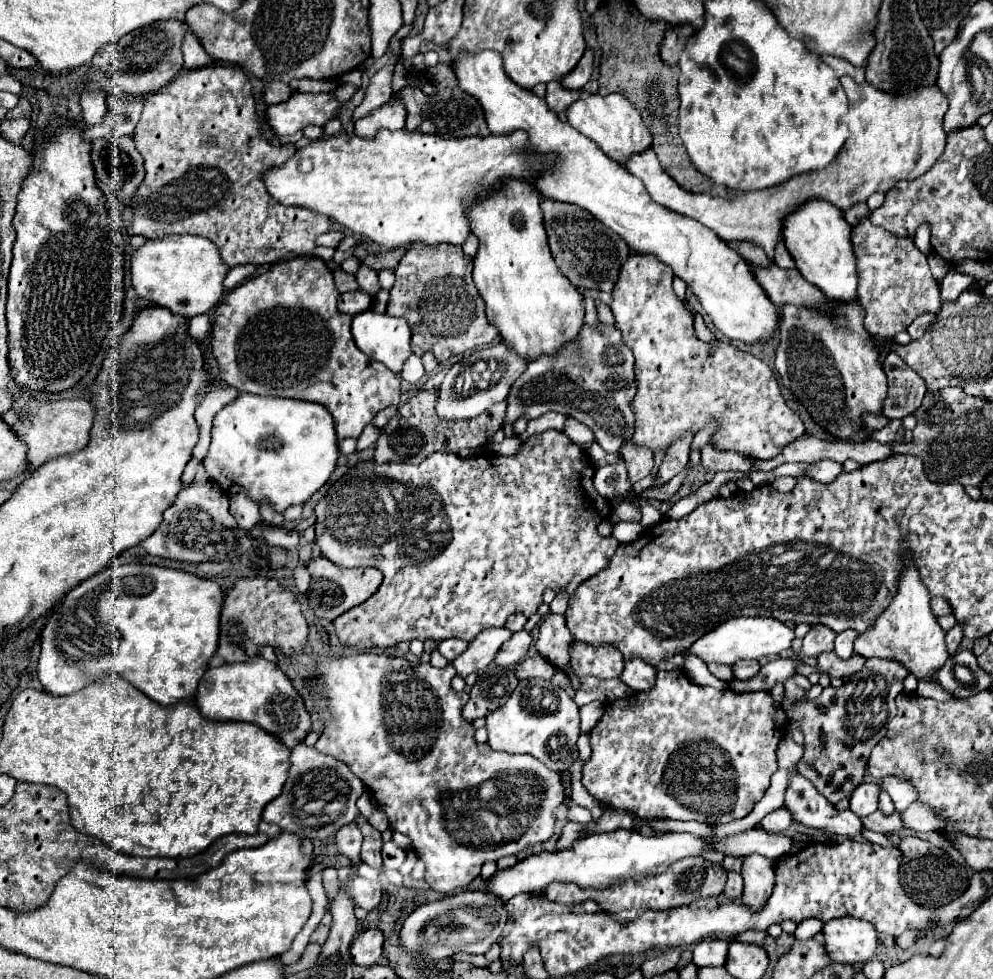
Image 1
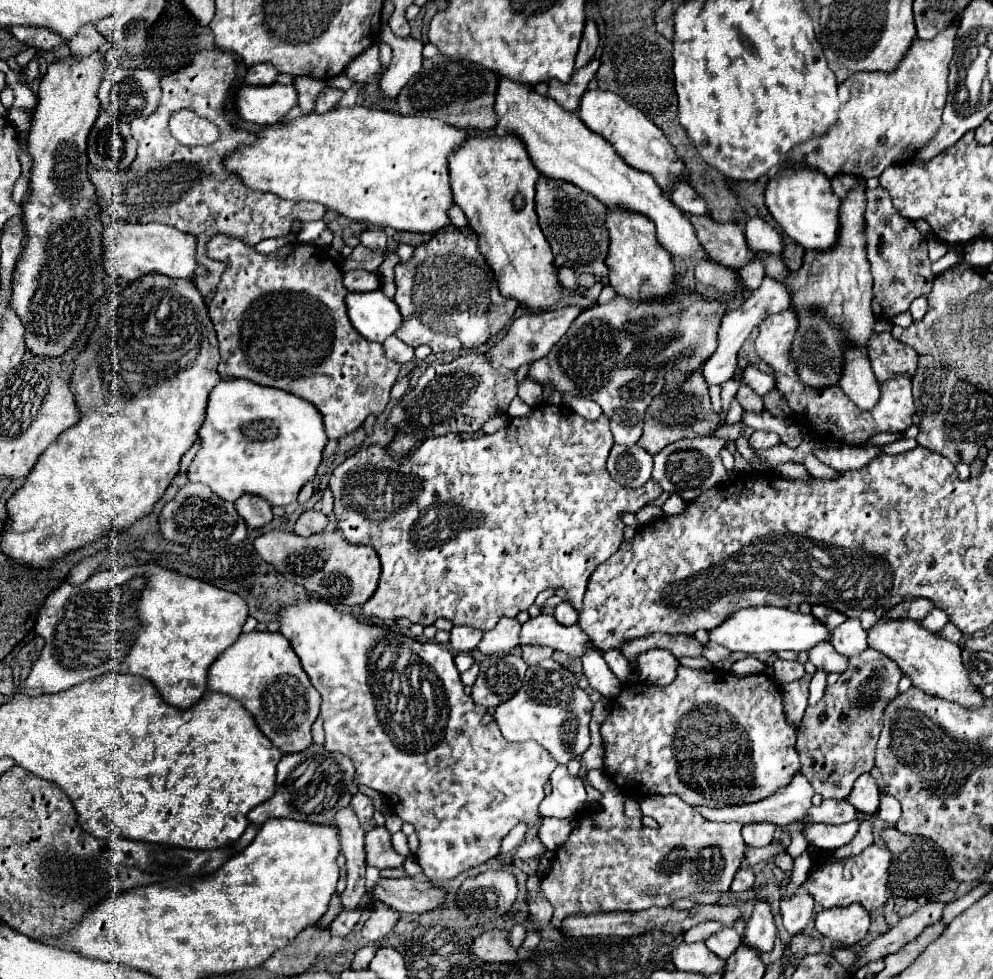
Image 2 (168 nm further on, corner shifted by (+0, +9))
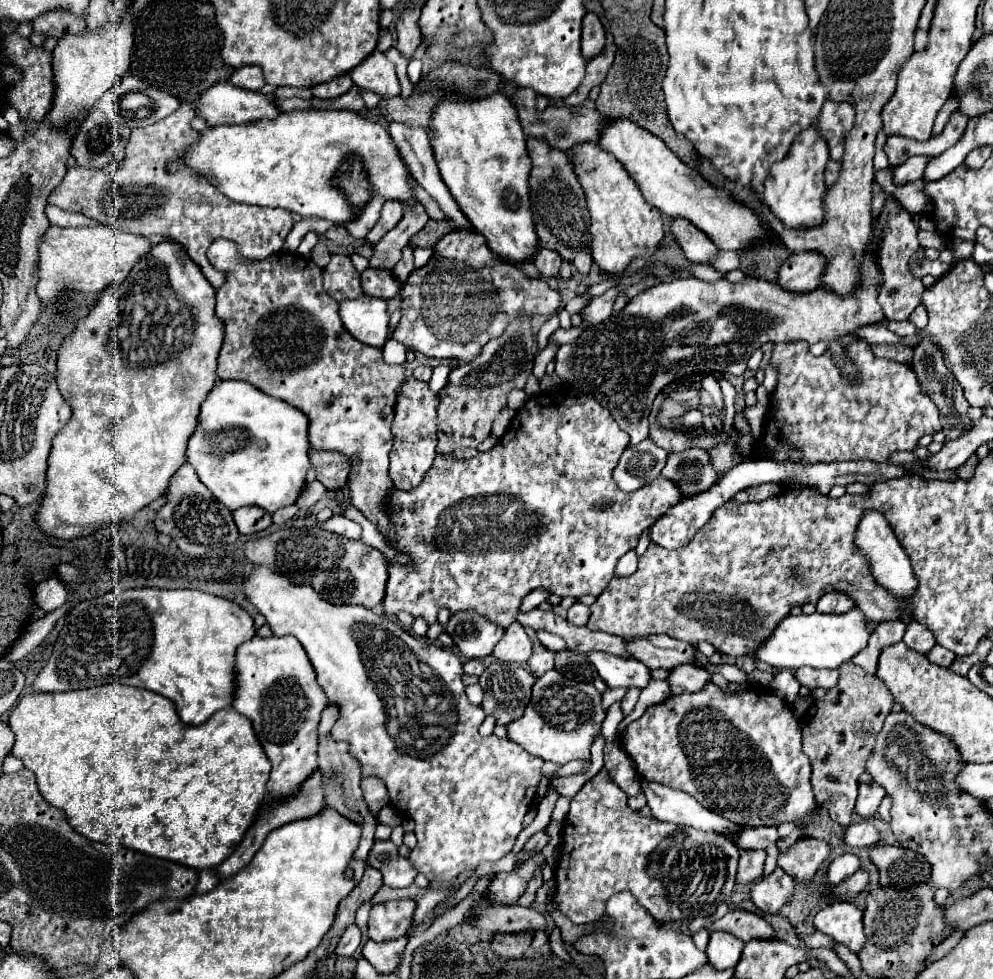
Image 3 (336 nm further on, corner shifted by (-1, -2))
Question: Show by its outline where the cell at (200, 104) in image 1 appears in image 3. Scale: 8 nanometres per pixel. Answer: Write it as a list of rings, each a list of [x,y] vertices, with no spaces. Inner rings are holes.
[[[182,100],[178,110],[166,120],[132,130],[124,150],[122,168],[108,172],[108,168],[88,170],[82,166],[70,166],[60,186],[48,196],[48,202],[66,212],[80,212],[116,230],[140,236],[162,234],[182,244],[188,256],[200,266],[206,280],[218,288],[224,282],[224,274],[212,268],[206,258],[206,250],[216,238],[234,240],[242,256],[262,260],[276,254],[284,246],[294,218],[292,212],[282,208],[260,208],[232,202],[220,194],[208,178],[196,174],[190,166],[184,166],[184,154],[200,138],[200,132],[190,126],[192,118],[192,104]],[[176,160],[178,170],[170,172],[168,166]]]

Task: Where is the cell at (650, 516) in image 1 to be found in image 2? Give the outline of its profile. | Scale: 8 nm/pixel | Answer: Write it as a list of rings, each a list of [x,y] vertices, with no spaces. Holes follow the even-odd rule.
[[[615,445],[607,461],[607,471],[625,487],[641,487],[651,477],[653,455],[639,445]]]

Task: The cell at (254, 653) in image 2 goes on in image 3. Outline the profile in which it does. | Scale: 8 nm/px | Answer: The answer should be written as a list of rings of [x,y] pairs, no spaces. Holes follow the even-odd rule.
[[[254,636],[248,642],[240,644],[236,650],[234,682],[236,682],[236,686],[234,686],[232,708],[236,708],[246,718],[250,718],[254,732],[256,732],[266,756],[272,762],[272,772],[270,772],[270,780],[268,780],[270,796],[264,800],[264,804],[274,798],[286,798],[286,796],[296,794],[296,790],[308,778],[308,774],[312,774],[318,768],[318,764],[316,764],[316,748],[318,748],[316,728],[320,722],[320,714],[326,708],[324,692],[320,690],[320,686],[316,682],[316,674],[312,670],[312,664],[310,664],[304,648],[300,646],[300,642],[296,642],[294,636],[282,636],[282,638]]]

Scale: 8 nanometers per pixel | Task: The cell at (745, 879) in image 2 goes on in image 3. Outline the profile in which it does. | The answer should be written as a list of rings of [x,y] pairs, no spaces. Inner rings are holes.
[[[778,866],[770,876],[764,876],[752,884],[750,900],[762,912],[776,914],[782,908],[782,904],[792,896],[792,890],[794,890],[792,876],[784,874],[784,870],[780,870]]]

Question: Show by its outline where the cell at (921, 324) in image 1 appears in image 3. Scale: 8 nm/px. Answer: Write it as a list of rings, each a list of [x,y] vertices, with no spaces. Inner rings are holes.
[[[922,304],[916,306],[916,310],[910,314],[910,322],[914,322],[918,330],[922,330],[928,324],[928,312],[926,312],[926,308]]]

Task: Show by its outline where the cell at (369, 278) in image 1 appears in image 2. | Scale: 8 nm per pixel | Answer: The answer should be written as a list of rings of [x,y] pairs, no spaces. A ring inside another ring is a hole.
[[[371,227],[367,231],[361,233],[361,243],[371,247],[371,249],[383,249],[387,245],[387,233],[385,229],[379,229],[379,227]]]

